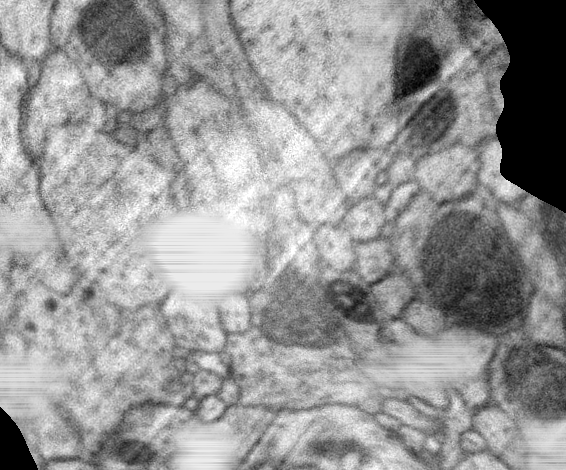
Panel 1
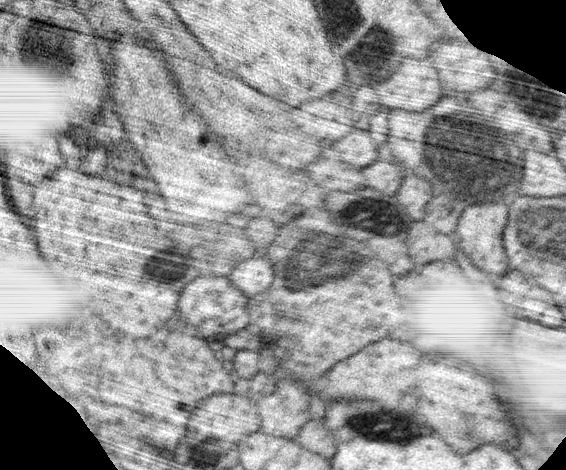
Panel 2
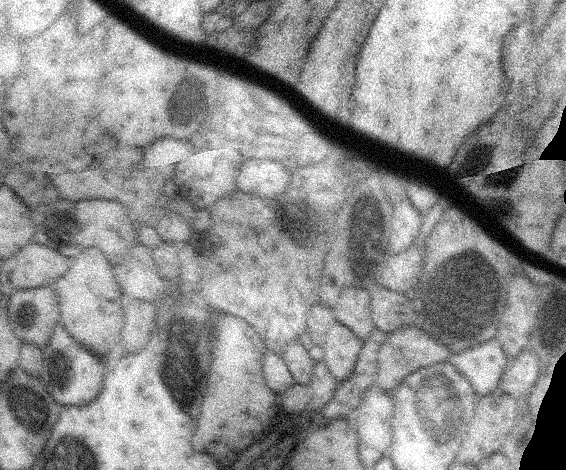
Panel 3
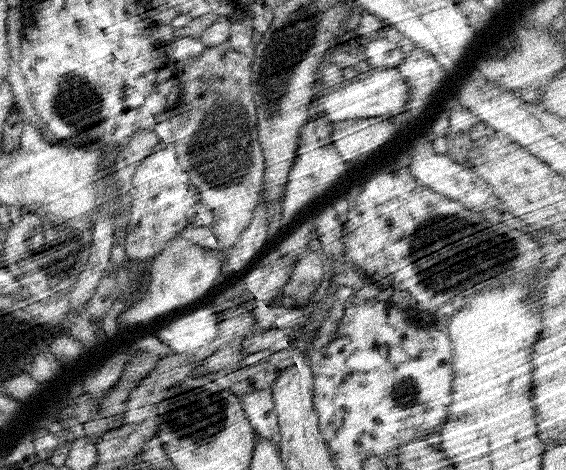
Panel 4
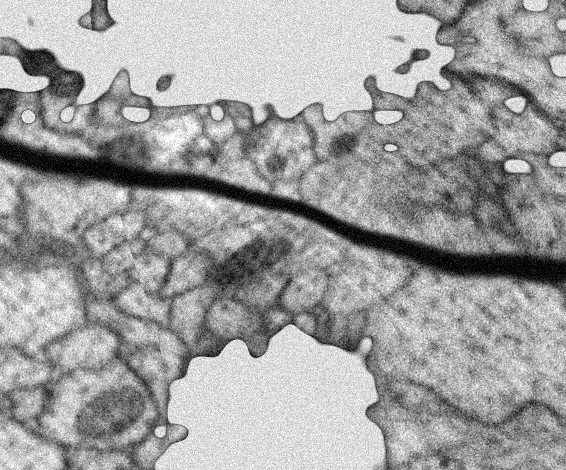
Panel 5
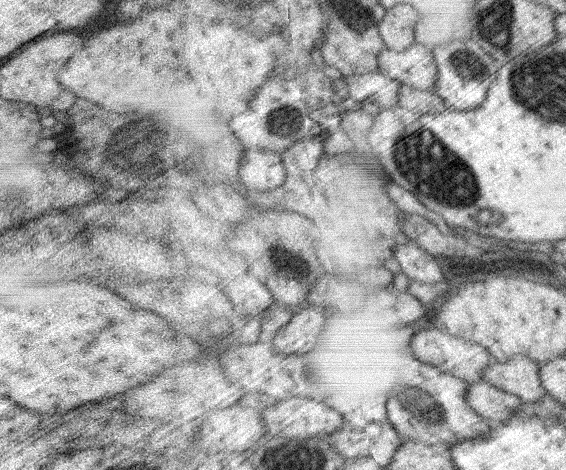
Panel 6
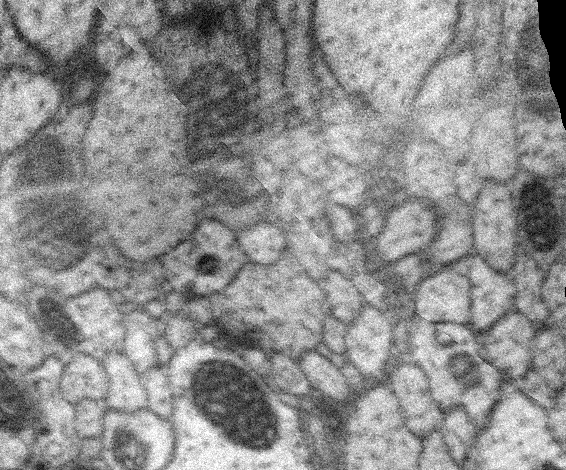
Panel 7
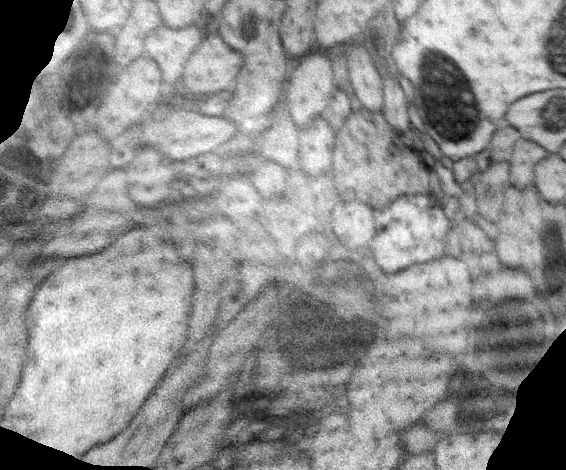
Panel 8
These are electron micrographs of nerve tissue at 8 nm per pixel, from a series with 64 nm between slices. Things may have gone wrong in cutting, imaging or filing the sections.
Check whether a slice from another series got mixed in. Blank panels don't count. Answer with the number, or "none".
4

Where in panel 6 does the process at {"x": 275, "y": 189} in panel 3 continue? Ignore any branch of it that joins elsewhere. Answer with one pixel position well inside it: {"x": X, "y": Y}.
{"x": 259, "y": 172}

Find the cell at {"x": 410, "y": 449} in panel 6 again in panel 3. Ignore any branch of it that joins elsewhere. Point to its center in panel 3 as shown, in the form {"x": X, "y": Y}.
{"x": 496, "y": 417}

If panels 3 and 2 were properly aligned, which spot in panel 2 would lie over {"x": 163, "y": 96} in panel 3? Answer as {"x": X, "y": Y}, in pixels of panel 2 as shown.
{"x": 147, "y": 283}

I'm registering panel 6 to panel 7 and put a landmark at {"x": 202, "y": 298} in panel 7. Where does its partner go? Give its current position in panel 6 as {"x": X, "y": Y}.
{"x": 323, "y": 145}

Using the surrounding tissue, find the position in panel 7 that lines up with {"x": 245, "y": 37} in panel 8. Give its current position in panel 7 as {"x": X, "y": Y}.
{"x": 453, "y": 350}

